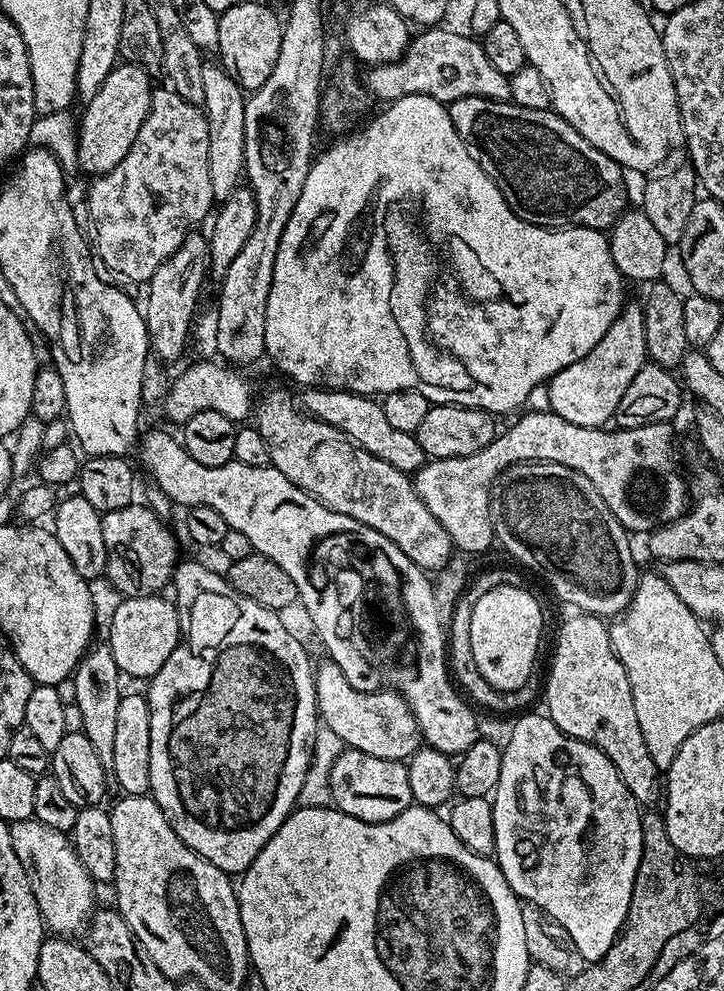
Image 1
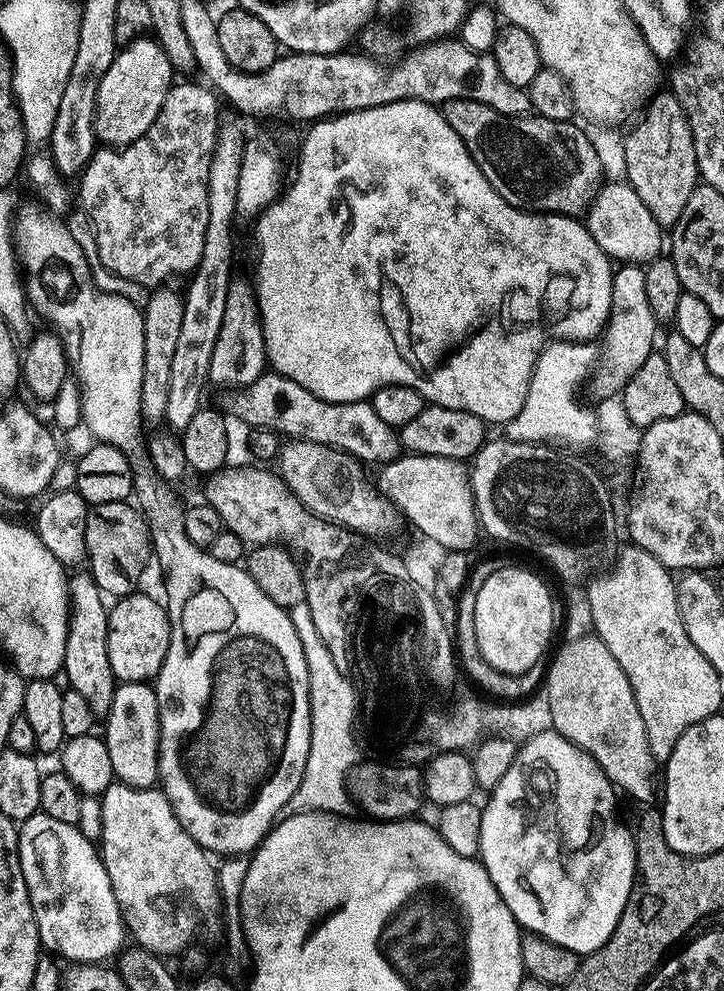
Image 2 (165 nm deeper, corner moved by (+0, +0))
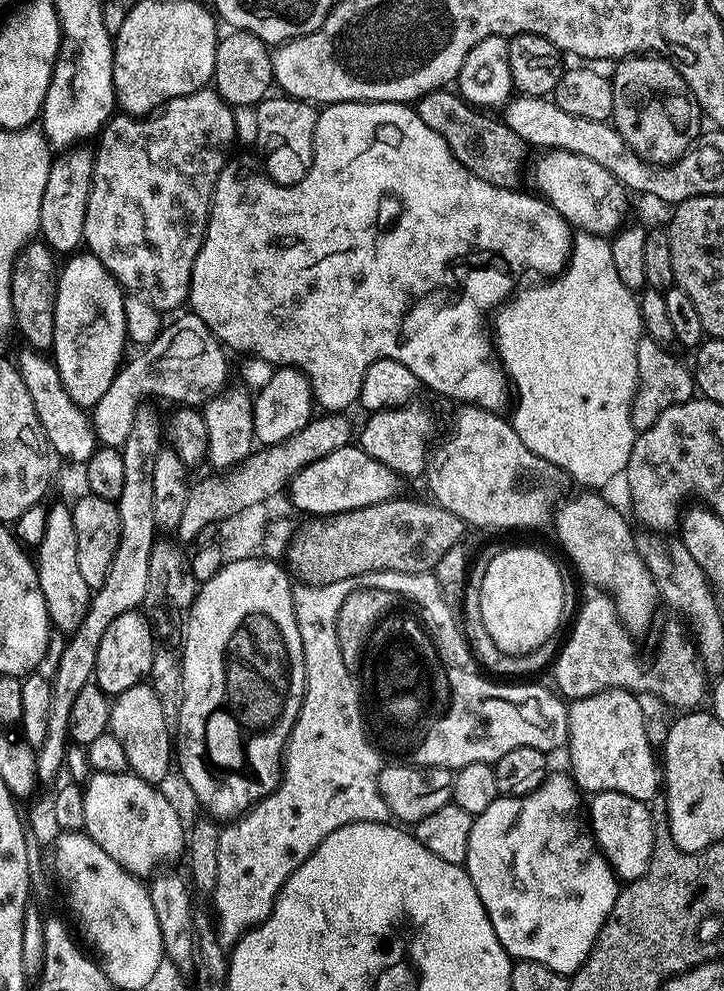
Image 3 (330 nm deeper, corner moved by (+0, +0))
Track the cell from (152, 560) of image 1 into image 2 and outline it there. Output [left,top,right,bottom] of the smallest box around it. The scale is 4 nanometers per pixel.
[85,500,150,598]

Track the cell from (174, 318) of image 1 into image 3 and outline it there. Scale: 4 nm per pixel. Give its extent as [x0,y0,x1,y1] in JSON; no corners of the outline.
[52,406,160,696]

